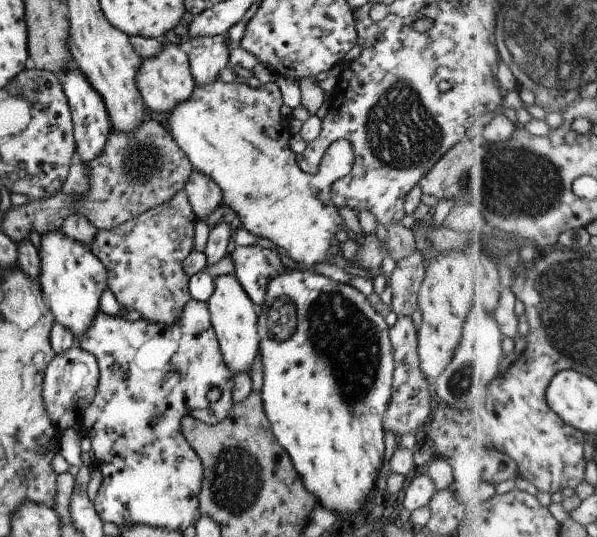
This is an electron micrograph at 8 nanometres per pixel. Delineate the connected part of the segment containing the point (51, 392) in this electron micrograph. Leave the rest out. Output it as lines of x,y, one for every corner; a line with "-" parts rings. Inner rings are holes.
77,344
63,353
56,353
51,359
43,376
42,398
49,419
53,420
60,431
81,423
84,412
95,397
99,377
96,357

